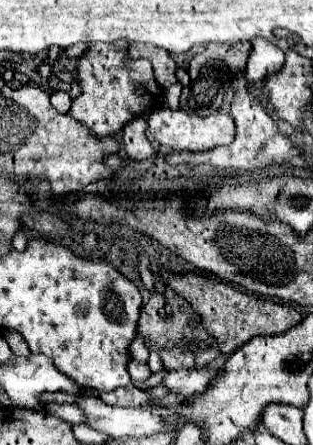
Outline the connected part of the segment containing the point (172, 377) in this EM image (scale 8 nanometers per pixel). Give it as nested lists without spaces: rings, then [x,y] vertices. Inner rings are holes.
[[[209,368],[175,370],[175,372],[165,372],[161,384],[167,388],[169,394],[181,394],[189,398],[193,394],[203,392],[215,376],[217,376],[217,370],[209,370]]]

